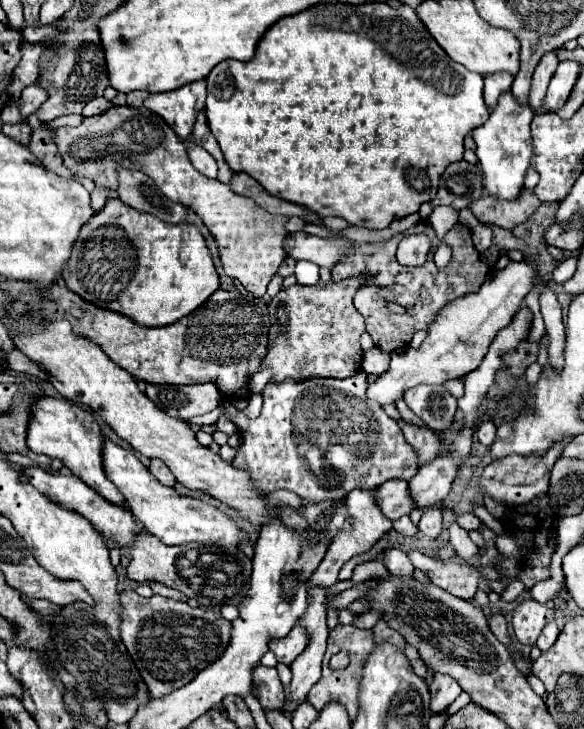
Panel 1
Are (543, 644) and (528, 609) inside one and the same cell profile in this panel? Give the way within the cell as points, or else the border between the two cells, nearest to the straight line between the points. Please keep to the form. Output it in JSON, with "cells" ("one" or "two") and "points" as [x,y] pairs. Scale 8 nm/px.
{"cells":"two","points":[[536,645],[537,638],[541,635],[543,628],[545,628],[545,626],[549,624],[549,622],[556,620]]}

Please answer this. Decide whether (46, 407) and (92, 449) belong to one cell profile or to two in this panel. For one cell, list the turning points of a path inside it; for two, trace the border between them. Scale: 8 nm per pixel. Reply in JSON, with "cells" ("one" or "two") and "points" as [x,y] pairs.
{"cells":"one","points":[[61,414],[69,425]]}

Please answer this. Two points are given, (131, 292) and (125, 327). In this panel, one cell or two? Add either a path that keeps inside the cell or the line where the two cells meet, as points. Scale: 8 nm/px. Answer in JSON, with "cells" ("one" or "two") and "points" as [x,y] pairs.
{"cells":"two","points":[[76,294],[95,306],[105,307],[107,310],[125,314],[125,316],[129,316],[131,320],[134,320],[141,326],[166,326],[182,318]]}

